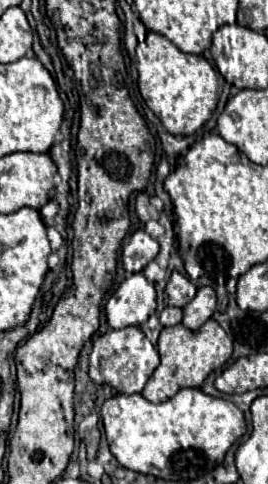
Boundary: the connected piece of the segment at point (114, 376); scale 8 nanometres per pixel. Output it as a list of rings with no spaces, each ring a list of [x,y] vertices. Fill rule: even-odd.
[[[125,327],[119,331],[109,331],[95,339],[89,365],[91,365],[89,375],[95,383],[111,385],[119,393],[131,395],[143,391],[147,379],[153,375],[153,371],[159,365],[159,353],[139,327]]]

